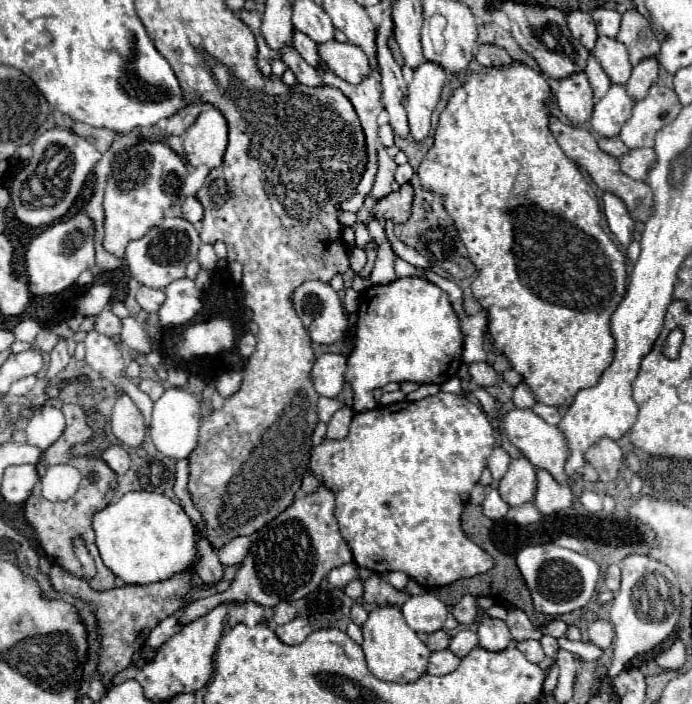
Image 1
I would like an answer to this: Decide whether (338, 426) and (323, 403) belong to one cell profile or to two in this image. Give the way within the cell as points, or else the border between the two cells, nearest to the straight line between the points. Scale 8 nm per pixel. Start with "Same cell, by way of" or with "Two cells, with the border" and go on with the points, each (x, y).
Two cells, with the border (327, 423), (332, 419), (332, 416), (340, 408), (343, 408), (343, 405)

